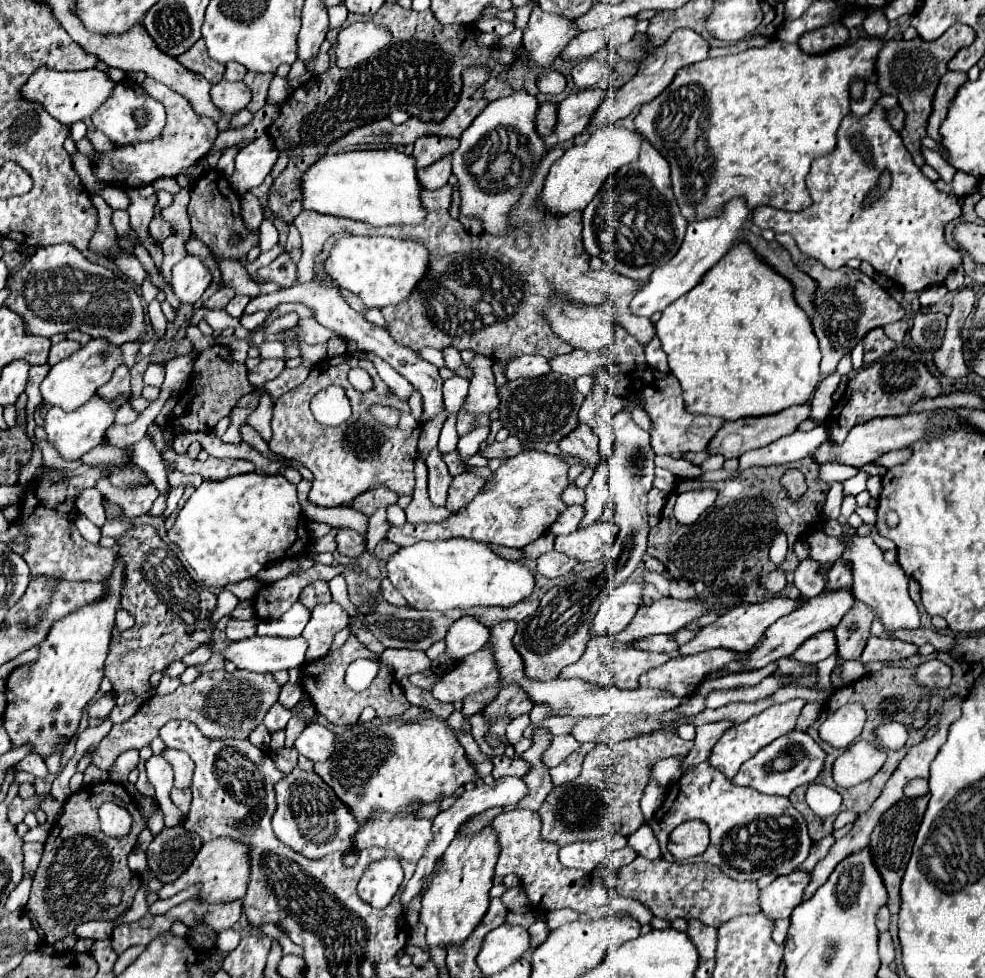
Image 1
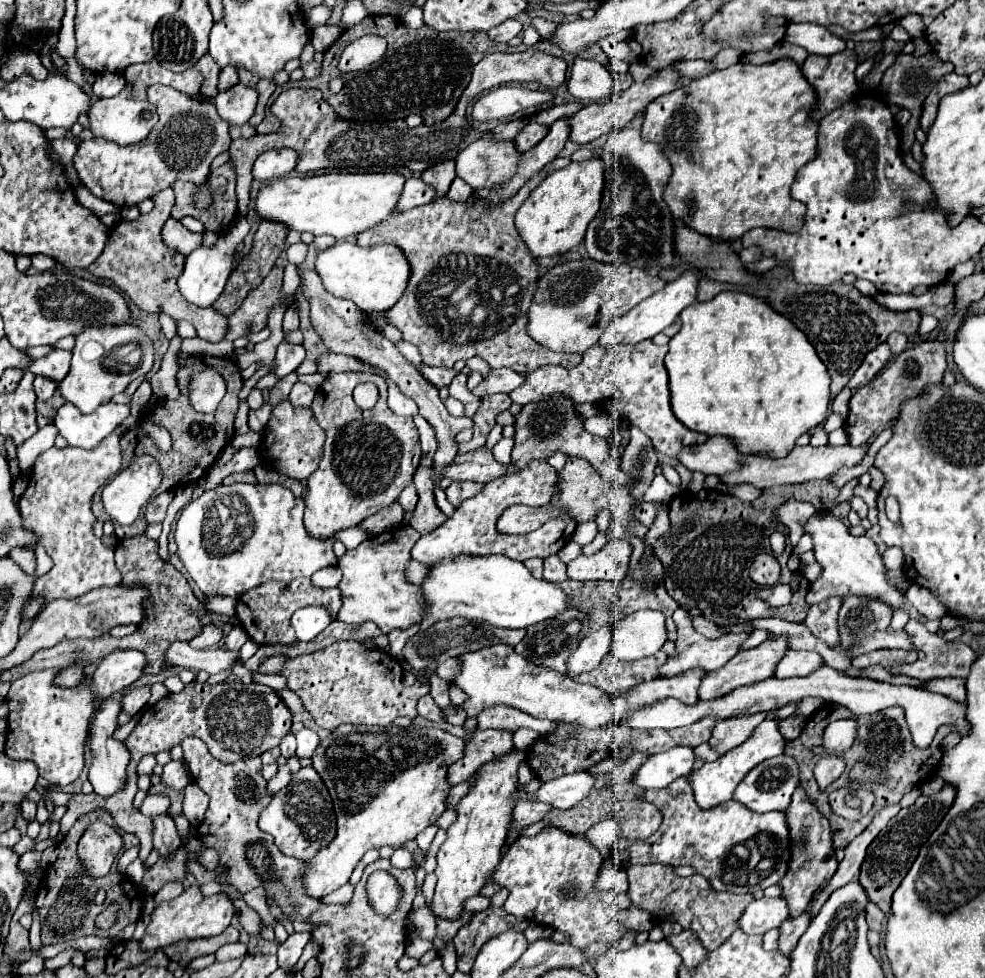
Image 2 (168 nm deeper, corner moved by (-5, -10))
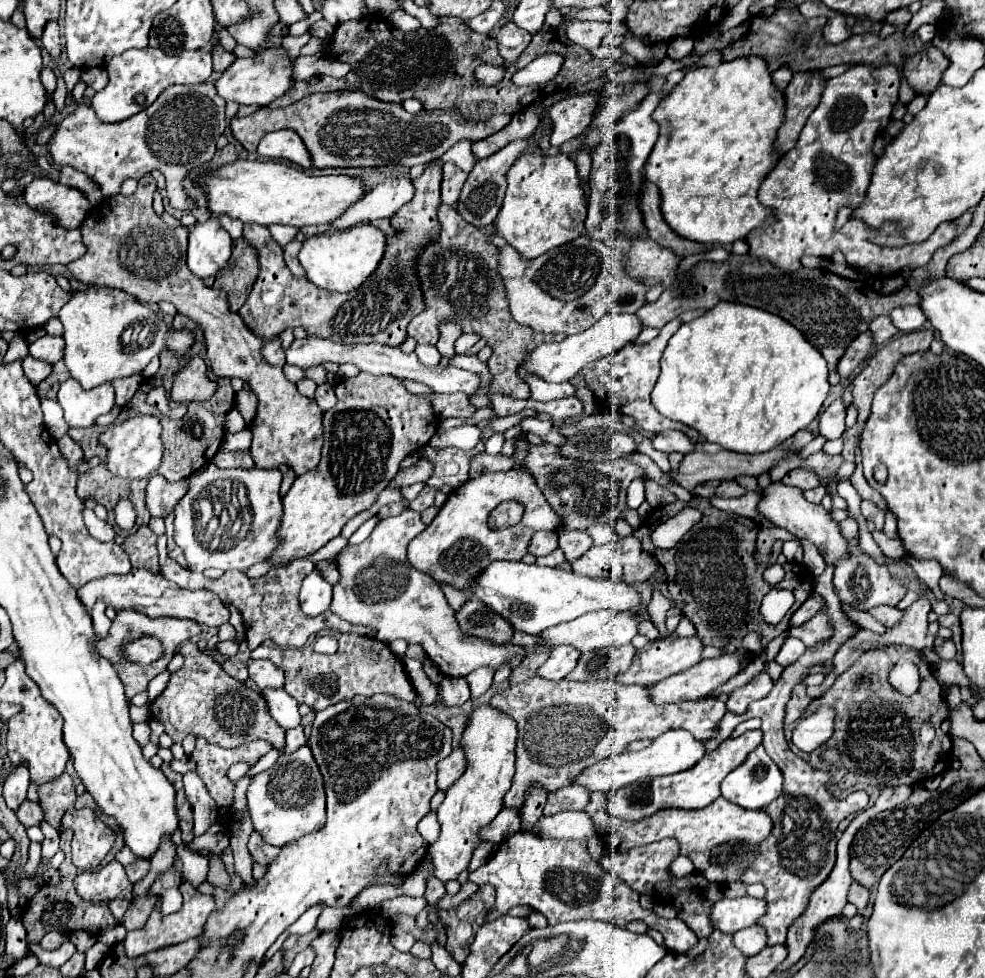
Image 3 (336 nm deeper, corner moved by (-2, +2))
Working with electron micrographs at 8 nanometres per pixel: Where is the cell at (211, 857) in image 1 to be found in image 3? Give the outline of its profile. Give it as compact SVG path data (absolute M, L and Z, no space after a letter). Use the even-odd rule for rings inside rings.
M188 881L182 883L180 891L182 891L182 895L184 895L184 905L182 905L180 911L176 911L176 913L164 917L162 913L158 913L158 911L160 911L160 903L158 903L158 905L154 907L152 915L148 917L146 925L144 925L142 929L130 931L130 933L126 935L126 939L122 941L122 945L124 945L124 951L126 951L126 955L128 955L130 959L136 959L136 957L140 957L140 955L146 955L146 953L156 951L156 949L162 949L162 947L170 947L170 945L176 945L176 943L188 941L188 939L194 939L194 937L198 937L198 935L202 933L202 925L206 923L208 915L216 909L212 895L202 895L202 893L200 893L194 885L190 885Z

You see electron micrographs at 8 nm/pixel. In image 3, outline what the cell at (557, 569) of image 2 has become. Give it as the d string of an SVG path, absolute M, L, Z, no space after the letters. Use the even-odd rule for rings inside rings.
M538 531L528 545L528 551L536 557L548 555L558 547L558 533L556 531Z

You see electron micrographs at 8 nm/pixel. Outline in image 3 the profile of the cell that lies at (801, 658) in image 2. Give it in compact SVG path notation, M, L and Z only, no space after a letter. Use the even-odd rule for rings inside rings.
M788 637L786 643L782 645L780 653L776 655L776 663L786 667L786 665L792 665L794 661L798 661L798 657L802 657L802 653L806 651L806 645L800 641L800 639L794 639L794 637Z

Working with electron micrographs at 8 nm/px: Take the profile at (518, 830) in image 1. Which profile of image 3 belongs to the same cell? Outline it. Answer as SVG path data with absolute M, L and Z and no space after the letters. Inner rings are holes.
M518 831L502 841L496 853L482 867L470 873L470 881L476 885L490 883L496 887L496 905L494 911L488 913L488 921L506 915L508 909L516 905L528 905L540 911L548 919L548 925L562 921L600 919L626 927L632 919L640 919L650 929L656 929L664 935L664 945L672 953L686 953L698 943L694 931L690 931L682 919L662 919L652 909L642 909L638 903L640 895L634 893L634 889L630 889L622 879L606 873L600 863L588 855L582 841L546 839L536 837L534 833Z

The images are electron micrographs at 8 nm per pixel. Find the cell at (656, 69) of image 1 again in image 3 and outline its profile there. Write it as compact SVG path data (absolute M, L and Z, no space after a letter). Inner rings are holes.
M582 93L578 97L554 103L548 109L548 117L552 119L554 125L550 145L558 147L568 139L578 137L590 125L594 109L596 109L596 97L592 93Z

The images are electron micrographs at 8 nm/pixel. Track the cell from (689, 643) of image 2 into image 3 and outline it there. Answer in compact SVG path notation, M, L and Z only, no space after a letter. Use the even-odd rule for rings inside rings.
M672 635L672 637L666 637L666 639L658 639L654 642L654 645L653 642L649 642L634 655L634 661L626 669L626 673L618 673L616 677L612 677L612 681L618 681L620 685L642 685L642 687L654 685L654 683L658 683L658 681L674 675L674 673L680 673L680 671L690 669L696 663L700 663L702 649L704 649L704 643L698 637L684 639L684 637Z

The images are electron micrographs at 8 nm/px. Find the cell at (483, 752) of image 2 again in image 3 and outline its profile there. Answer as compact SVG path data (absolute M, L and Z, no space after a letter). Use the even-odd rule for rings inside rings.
M454 749L452 755L448 755L446 759L442 759L438 763L438 789L446 791L450 785L454 785L454 781L466 771L466 759L462 749Z

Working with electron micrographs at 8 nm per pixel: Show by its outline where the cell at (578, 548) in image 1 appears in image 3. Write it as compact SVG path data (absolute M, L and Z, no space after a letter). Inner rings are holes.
M630 535L610 545L590 547L578 561L572 561L572 571L586 577L626 577L630 583L650 581L658 571L658 561L646 553L640 541Z

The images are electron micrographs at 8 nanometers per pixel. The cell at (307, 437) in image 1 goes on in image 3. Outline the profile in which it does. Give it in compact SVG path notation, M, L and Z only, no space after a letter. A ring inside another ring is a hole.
M360 373L352 379L342 379L336 385L336 397L336 407L324 413L322 461L316 469L296 477L296 481L284 497L284 513L278 527L280 545L268 557L268 561L276 567L288 565L294 559L308 557L316 553L320 547L324 547L330 539L338 537L342 527L352 517L370 509L376 503L380 491L384 491L390 479L398 473L402 459L424 447L438 429L438 417L434 415L430 401L408 393L404 383L396 377L376 377L372 373Z

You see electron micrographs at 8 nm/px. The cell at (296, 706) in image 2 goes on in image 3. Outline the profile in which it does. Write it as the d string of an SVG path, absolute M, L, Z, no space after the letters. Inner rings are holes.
M248 659L248 677L258 685L258 687L282 687L284 683L284 673L280 667L276 667L270 661L258 661L258 659Z

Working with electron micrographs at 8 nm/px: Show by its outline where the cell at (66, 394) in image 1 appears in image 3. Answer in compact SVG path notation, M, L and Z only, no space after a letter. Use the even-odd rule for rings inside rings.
M86 287L72 293L58 317L64 325L66 367L84 389L142 373L142 369L166 349L182 359L196 341L192 331L170 331L158 313L142 305L136 297L112 287Z

